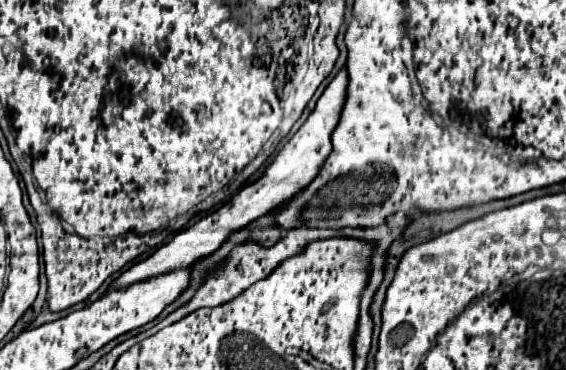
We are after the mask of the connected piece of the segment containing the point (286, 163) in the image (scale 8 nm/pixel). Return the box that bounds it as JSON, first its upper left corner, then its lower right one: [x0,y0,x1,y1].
[106,67,348,293]

